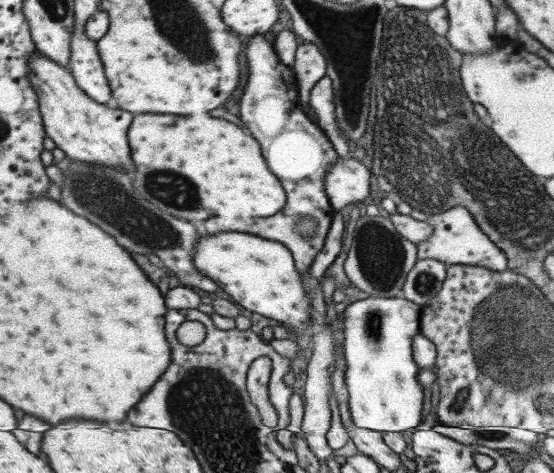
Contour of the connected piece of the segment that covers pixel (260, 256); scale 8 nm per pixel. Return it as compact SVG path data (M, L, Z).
M248 233L200 236L194 243L192 264L200 274L216 283L216 287L220 287L235 302L239 302L242 310L284 325L294 335L300 335L308 327L310 300L302 285L302 278L294 267L290 251L281 243Z

